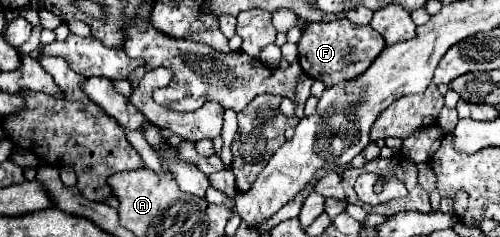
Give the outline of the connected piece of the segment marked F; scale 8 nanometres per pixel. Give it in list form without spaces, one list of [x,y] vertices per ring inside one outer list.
[[[348,18],[334,22],[312,22],[302,30],[302,38],[298,42],[302,72],[314,80],[324,82],[326,88],[360,76],[384,48],[386,44],[380,34],[372,32],[370,26],[356,26]]]

